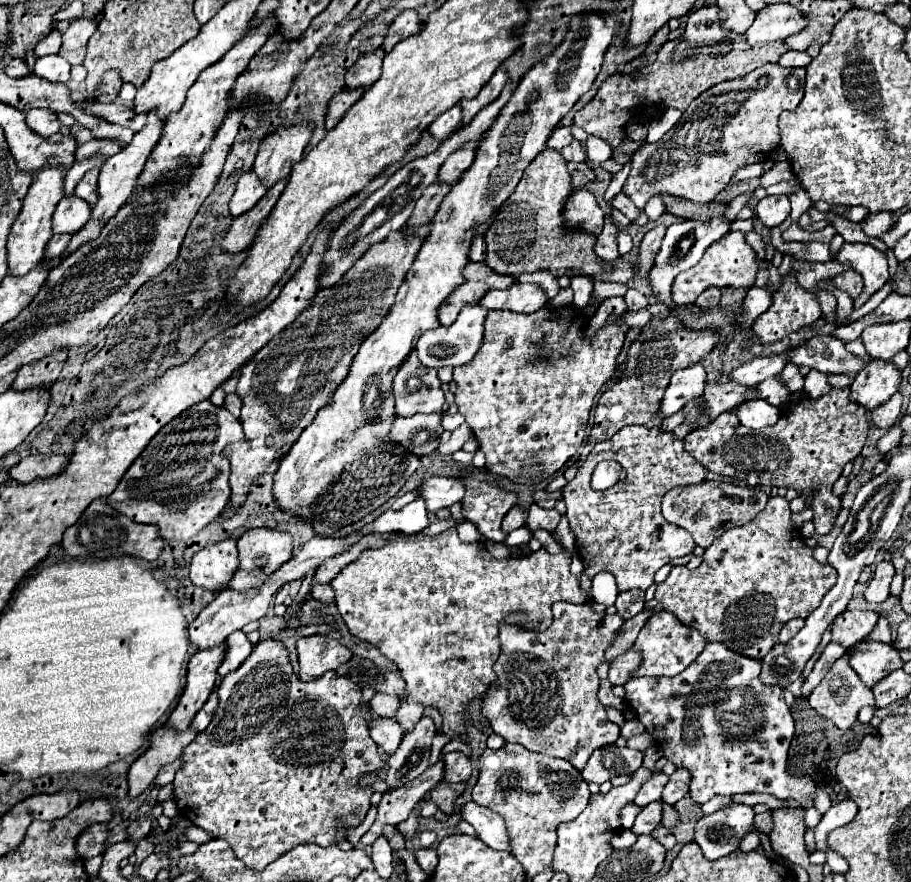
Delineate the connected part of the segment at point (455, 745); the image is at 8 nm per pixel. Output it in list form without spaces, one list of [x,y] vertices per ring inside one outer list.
[[[455,739],[455,741],[447,743],[447,745],[443,747],[443,753],[441,753],[441,755],[445,755],[445,753],[451,753],[451,751],[461,751],[461,753],[465,753],[467,757],[471,757],[471,747],[469,747],[467,743],[463,743],[461,739]]]

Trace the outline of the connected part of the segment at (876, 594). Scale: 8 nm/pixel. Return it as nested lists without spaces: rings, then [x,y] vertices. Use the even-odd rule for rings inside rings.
[[[881,561],[877,565],[875,573],[873,573],[873,579],[867,585],[865,601],[869,601],[869,603],[883,603],[889,597],[889,585],[891,585],[893,575],[895,575],[893,565],[887,563],[887,561]]]

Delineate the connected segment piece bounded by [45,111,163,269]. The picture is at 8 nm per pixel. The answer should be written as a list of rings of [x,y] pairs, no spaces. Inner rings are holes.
[[[155,111],[149,113],[149,115],[147,115],[147,123],[143,125],[141,131],[135,133],[133,141],[131,141],[125,149],[121,149],[117,155],[113,155],[113,157],[109,157],[109,159],[105,161],[105,165],[101,167],[99,187],[97,187],[99,199],[97,199],[95,205],[91,205],[91,217],[89,217],[89,221],[87,221],[77,233],[73,233],[73,237],[71,237],[69,247],[65,249],[65,253],[61,253],[57,259],[51,259],[51,261],[45,263],[45,269],[51,269],[53,265],[57,265],[57,261],[61,261],[61,257],[67,257],[69,253],[73,253],[73,249],[77,249],[77,247],[81,247],[81,245],[93,241],[93,239],[101,233],[101,229],[105,227],[105,221],[109,221],[109,219],[119,211],[119,207],[129,201],[129,197],[131,197],[131,193],[133,193],[133,189],[135,189],[137,177],[141,175],[141,171],[143,171],[143,167],[145,167],[145,161],[147,161],[149,153],[153,151],[153,147],[157,145],[159,137],[161,137],[161,129],[163,129],[163,121],[157,117]]]

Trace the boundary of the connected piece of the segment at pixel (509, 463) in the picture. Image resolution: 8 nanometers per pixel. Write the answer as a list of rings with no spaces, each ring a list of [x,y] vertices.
[[[563,305],[559,309],[541,307],[533,315],[511,311],[487,313],[481,349],[471,363],[455,367],[453,371],[453,381],[457,377],[455,403],[471,427],[479,449],[487,457],[487,471],[507,477],[513,483],[539,485],[549,481],[549,477],[559,473],[559,469],[575,457],[585,441],[595,395],[617,371],[617,357],[629,331],[629,325],[623,323],[621,317],[623,315],[609,315],[605,325],[593,337],[585,337],[583,331],[587,329],[587,319],[581,311],[573,309],[573,305]]]

